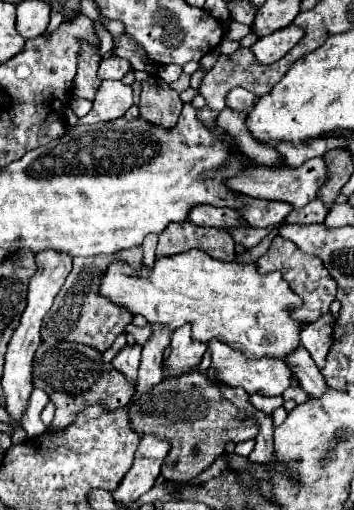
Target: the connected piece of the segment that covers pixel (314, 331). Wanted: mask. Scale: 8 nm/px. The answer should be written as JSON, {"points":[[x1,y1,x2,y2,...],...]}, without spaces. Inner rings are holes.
{"points":[[326,313,316,323,304,325,304,329,300,333,300,343,310,351,314,363,320,370,326,364,326,355,330,351,332,327,334,327,334,317,332,317,332,313]]}

